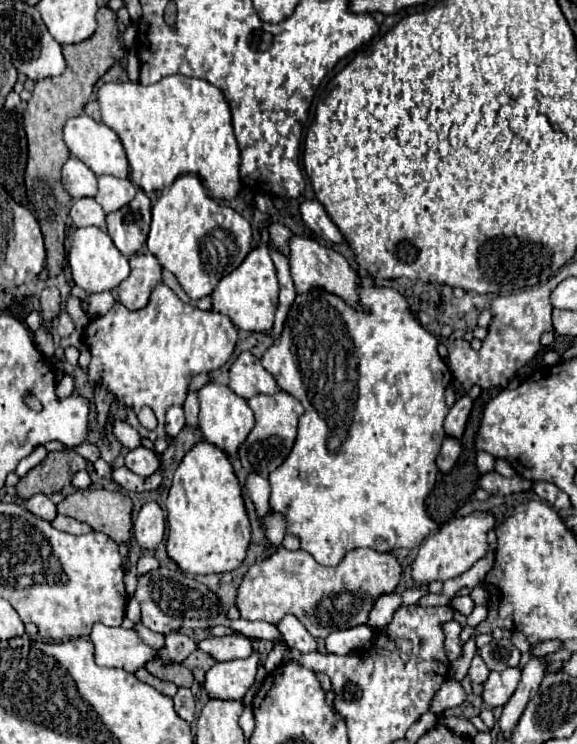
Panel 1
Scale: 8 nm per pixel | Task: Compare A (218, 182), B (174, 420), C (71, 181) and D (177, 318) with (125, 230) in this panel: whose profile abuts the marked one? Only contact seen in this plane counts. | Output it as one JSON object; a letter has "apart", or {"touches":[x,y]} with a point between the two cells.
{"A":{"touches":[144,191]},"B":"apart","C":"apart","D":"apart"}

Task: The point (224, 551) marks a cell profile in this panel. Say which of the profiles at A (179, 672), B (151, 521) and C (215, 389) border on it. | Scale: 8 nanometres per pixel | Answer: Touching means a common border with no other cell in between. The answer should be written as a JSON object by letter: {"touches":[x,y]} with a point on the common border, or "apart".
{"A":"apart","B":{"touches":[165,519]},"C":{"touches":[218,447]}}

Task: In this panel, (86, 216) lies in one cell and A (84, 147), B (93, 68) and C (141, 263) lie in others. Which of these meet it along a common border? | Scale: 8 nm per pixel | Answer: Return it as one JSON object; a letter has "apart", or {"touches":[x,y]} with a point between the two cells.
{"A":"apart","B":{"touches":[68,210]},"C":"apart"}

